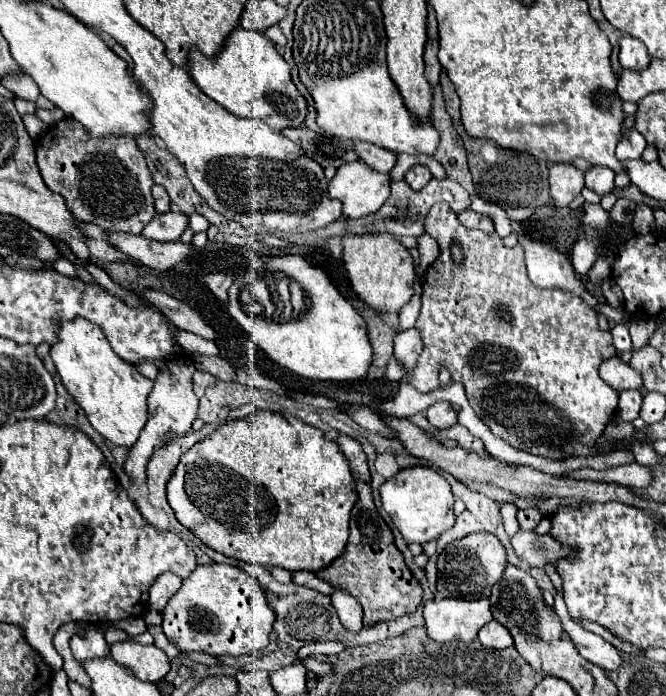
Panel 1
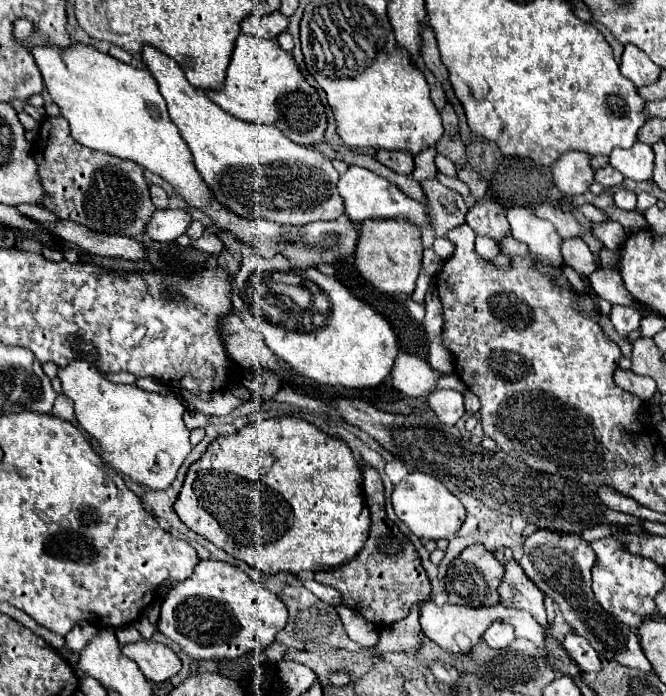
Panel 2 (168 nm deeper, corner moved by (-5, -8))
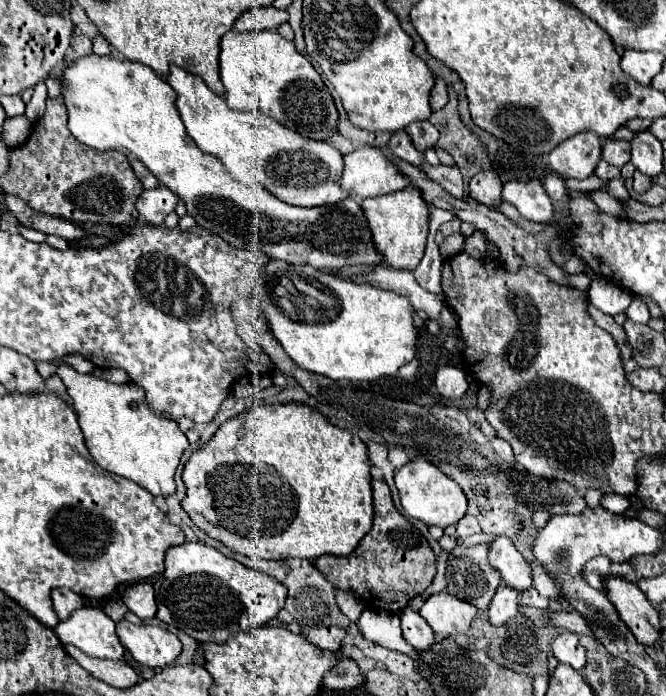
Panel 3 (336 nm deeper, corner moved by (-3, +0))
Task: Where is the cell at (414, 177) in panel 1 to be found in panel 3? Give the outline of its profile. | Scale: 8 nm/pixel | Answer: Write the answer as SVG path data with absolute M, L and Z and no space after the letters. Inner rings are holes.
M414 122L406 128L406 134L412 138L414 146L420 152L436 146L436 140L438 140L438 130L430 122Z

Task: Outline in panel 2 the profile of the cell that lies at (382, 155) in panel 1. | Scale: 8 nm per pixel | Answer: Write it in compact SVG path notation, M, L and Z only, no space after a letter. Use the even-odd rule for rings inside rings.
M378 150L376 158L398 174L410 174L414 170L414 156L404 150Z

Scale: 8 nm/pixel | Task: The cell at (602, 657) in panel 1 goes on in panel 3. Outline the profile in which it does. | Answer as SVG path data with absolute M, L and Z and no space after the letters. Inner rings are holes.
M560 632L552 642L552 652L558 662L570 664L574 670L580 670L586 664L586 650L574 632Z

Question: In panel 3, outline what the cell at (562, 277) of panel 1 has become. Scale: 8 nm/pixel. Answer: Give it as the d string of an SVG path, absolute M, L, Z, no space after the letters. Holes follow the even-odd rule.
M538 180L508 182L504 184L502 198L516 206L520 216L524 216L530 222L548 222L554 214L552 202Z

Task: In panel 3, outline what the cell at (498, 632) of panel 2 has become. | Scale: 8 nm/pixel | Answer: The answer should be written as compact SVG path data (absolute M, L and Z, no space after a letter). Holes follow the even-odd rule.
M500 586L488 606L488 620L492 626L504 626L510 618L514 618L518 612L518 594L508 588Z

